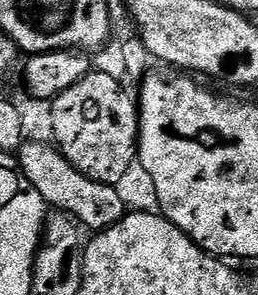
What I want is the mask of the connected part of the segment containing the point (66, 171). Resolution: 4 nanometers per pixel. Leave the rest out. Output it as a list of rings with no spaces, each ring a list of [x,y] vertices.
[[[24,140],[18,151],[17,160],[20,171],[37,187],[41,199],[52,210],[69,213],[84,230],[98,231],[108,229],[128,212],[128,207],[121,201],[114,185],[106,185],[85,176],[65,154],[60,153],[54,144]]]

